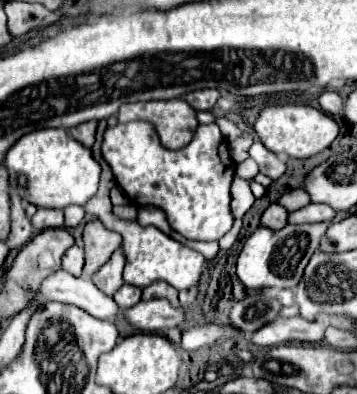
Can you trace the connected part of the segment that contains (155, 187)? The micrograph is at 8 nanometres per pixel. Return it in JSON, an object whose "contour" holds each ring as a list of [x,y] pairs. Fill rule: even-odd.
{"contour":[[[128,122],[128,124],[116,124],[112,128],[106,128],[104,142],[102,142],[102,156],[110,164],[116,184],[124,190],[124,194],[138,206],[152,204],[160,206],[172,230],[182,234],[190,240],[220,240],[234,222],[232,210],[230,210],[230,184],[234,178],[236,164],[230,158],[228,142],[220,134],[220,128],[216,124],[200,124],[192,142],[180,150],[168,150],[160,144],[160,138],[156,134],[156,128],[148,122]]]}

